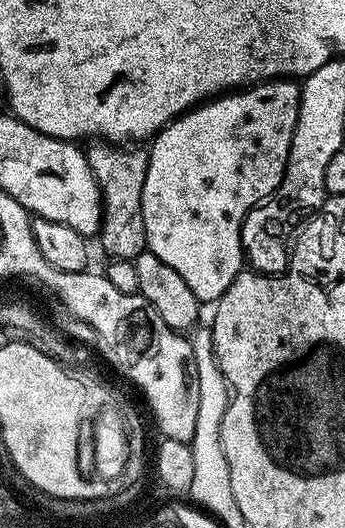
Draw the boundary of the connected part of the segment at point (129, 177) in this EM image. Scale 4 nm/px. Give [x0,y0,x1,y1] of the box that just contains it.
[87,142,149,262]

